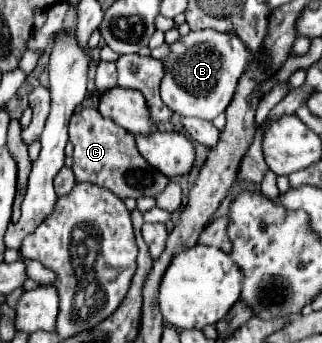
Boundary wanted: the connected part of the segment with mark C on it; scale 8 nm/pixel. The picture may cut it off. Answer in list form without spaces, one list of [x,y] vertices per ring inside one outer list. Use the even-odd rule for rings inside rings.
[[[82,108],[74,112],[70,120],[70,142],[74,144],[74,164],[72,172],[76,174],[76,182],[94,182],[102,188],[108,188],[118,198],[140,198],[160,194],[170,180],[142,158],[136,148],[136,142],[130,132],[122,130],[110,118],[104,118],[96,108]]]

